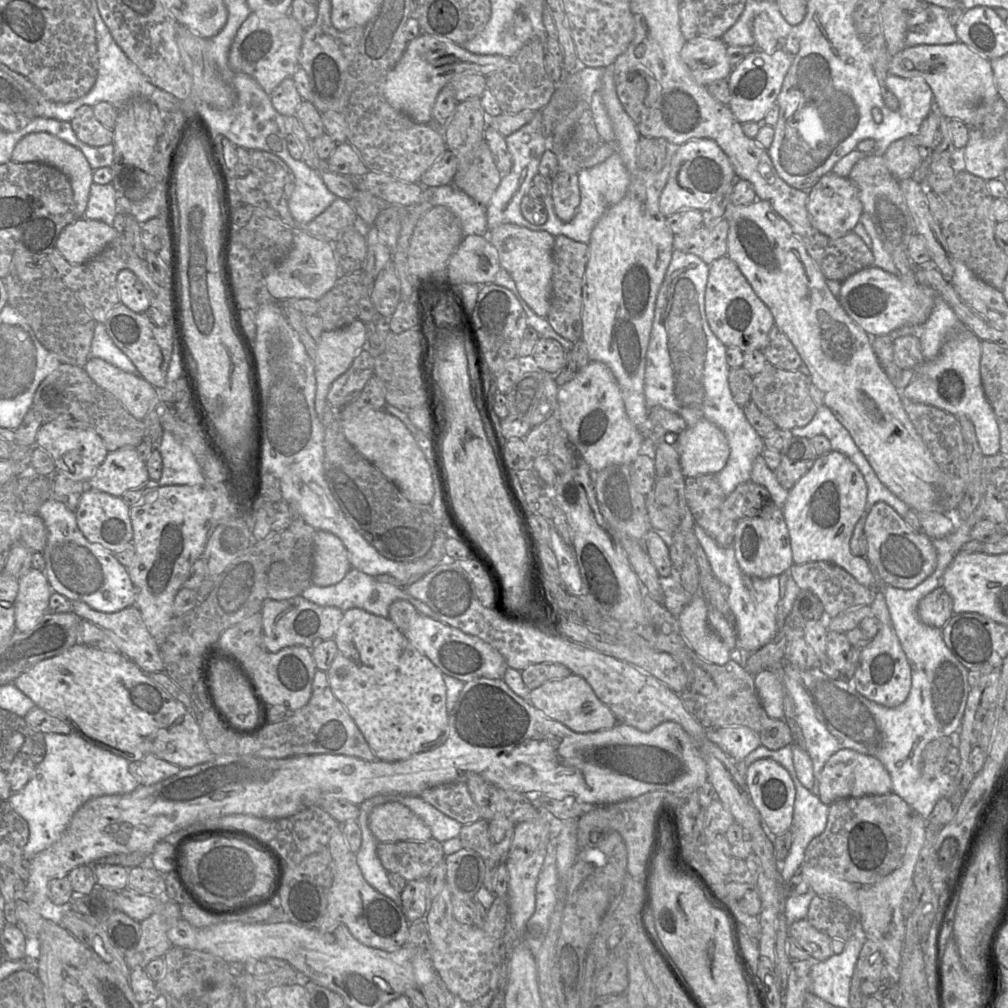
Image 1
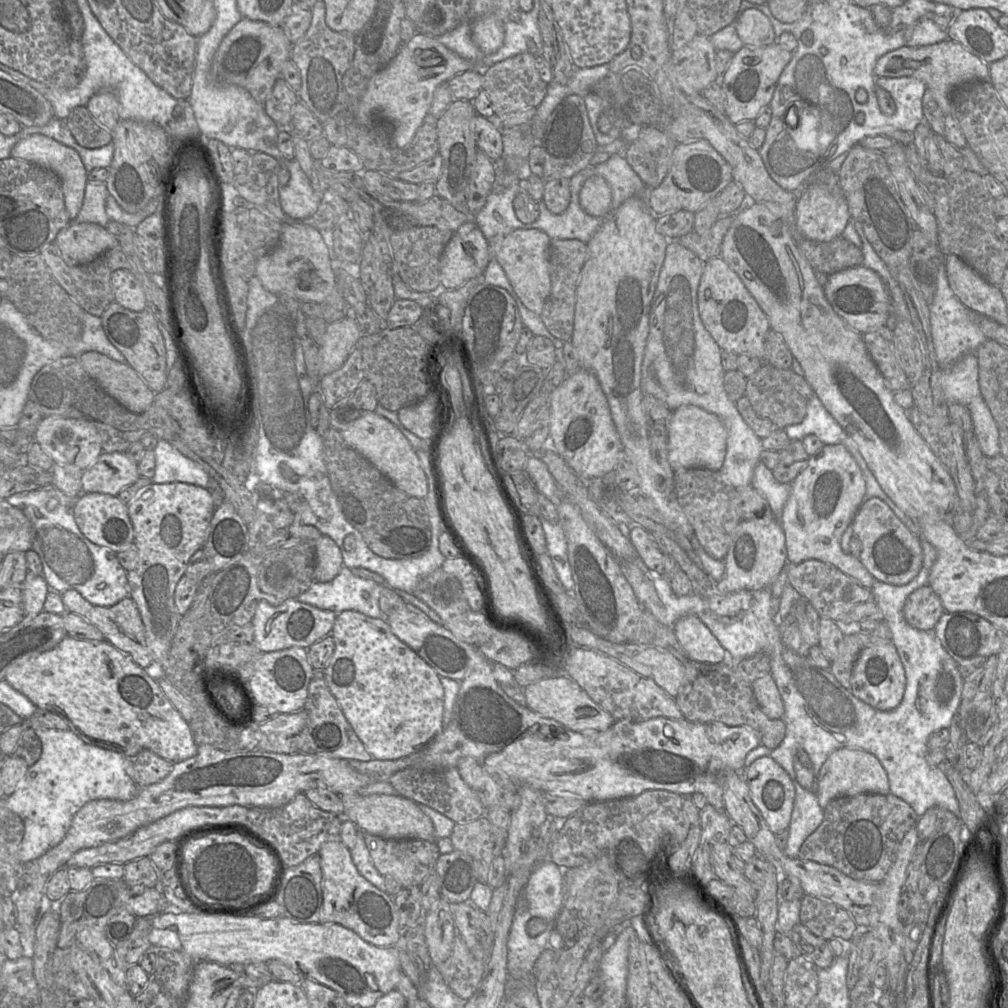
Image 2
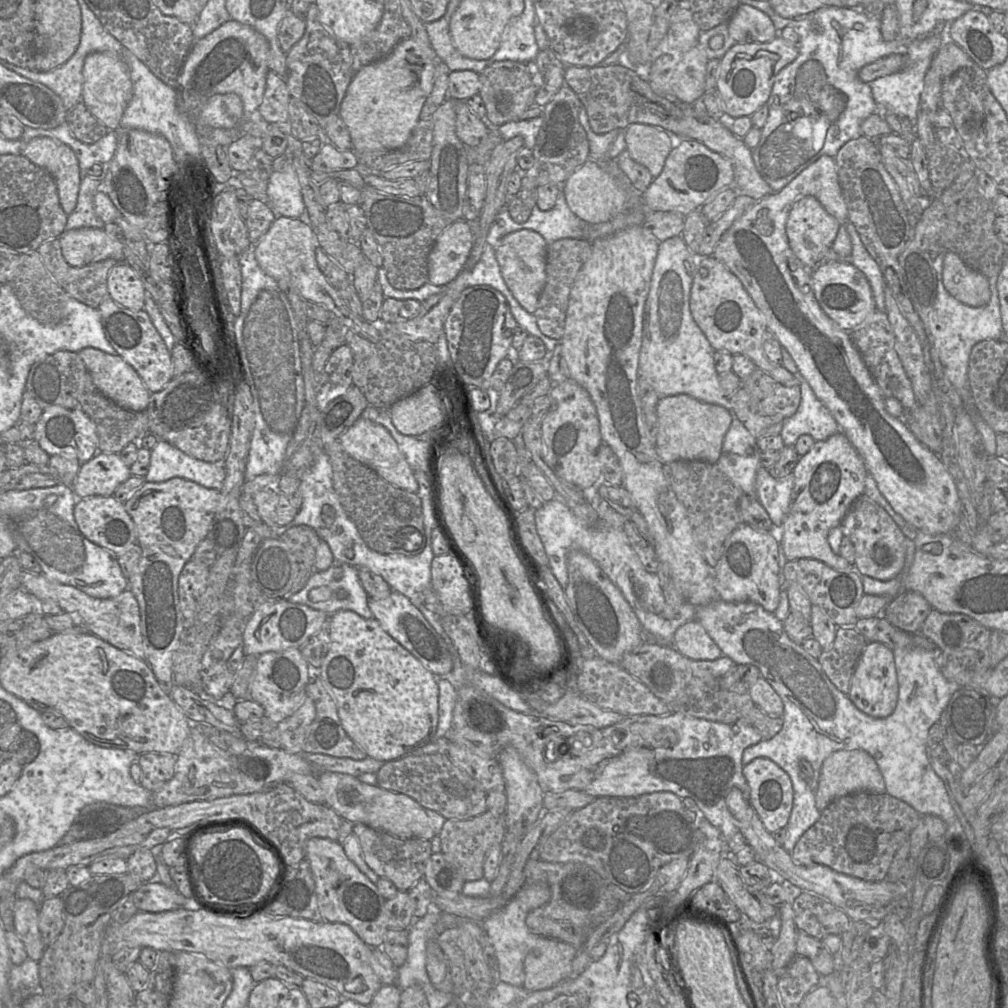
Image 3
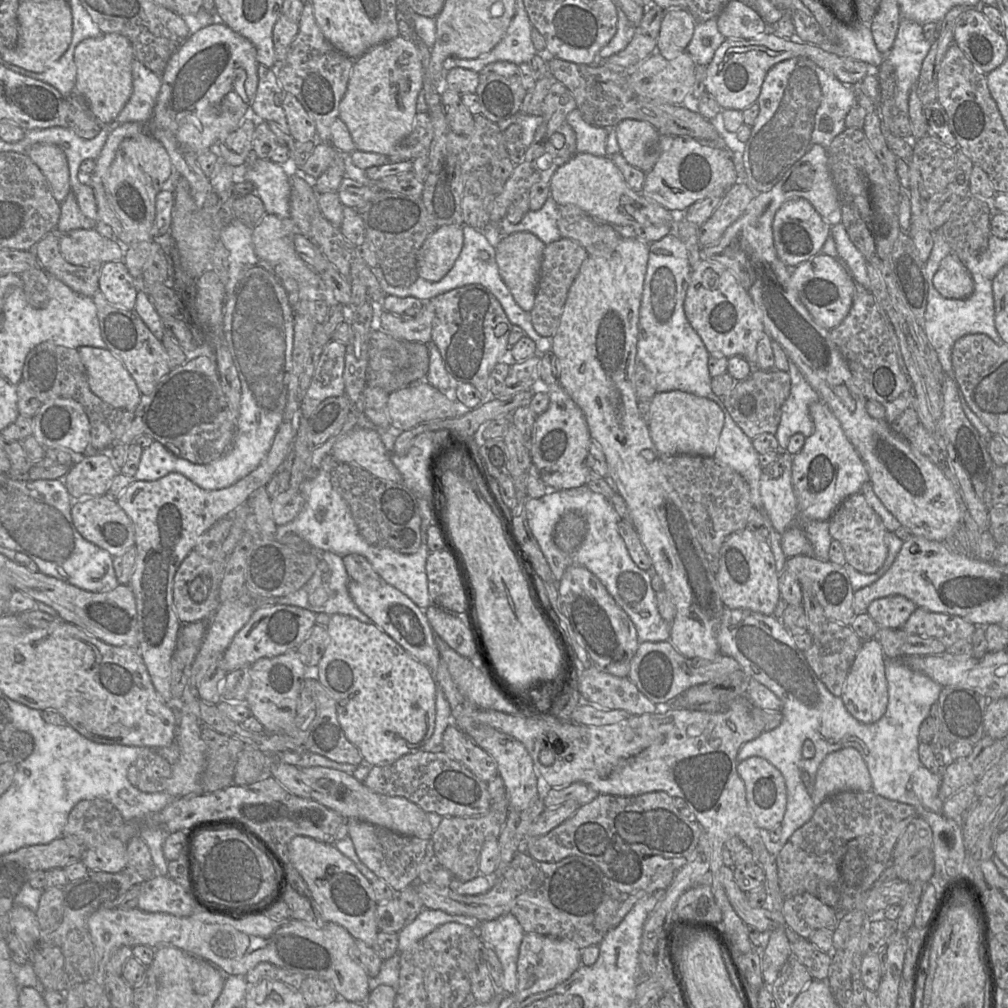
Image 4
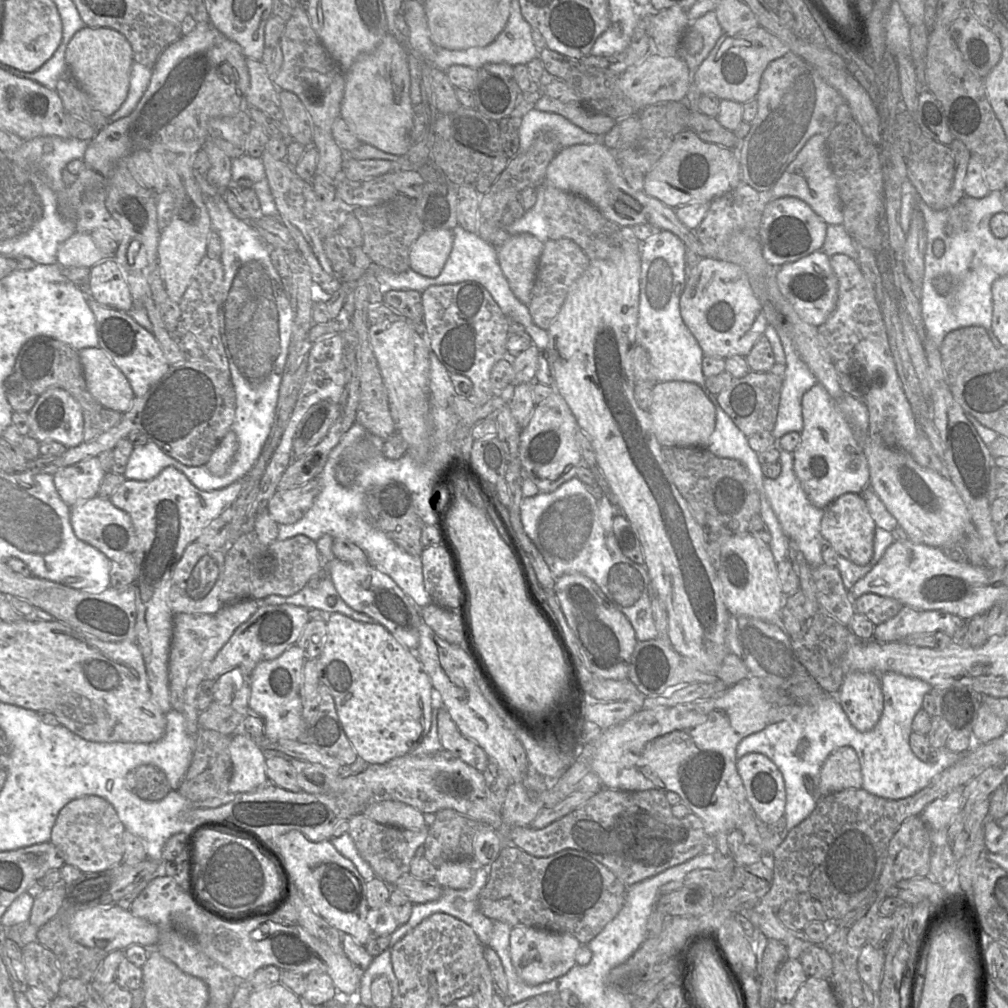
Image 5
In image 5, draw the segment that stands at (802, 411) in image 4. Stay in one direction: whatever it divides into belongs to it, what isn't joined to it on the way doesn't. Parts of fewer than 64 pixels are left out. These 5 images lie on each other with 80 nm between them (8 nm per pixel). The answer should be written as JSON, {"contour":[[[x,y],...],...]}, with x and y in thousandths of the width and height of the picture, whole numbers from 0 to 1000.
{"contour":[[[770,324],[770,328],[780,355],[771,416],[765,428],[772,437],[780,430],[796,428],[796,394],[811,376],[789,347],[784,334],[774,324]]]}

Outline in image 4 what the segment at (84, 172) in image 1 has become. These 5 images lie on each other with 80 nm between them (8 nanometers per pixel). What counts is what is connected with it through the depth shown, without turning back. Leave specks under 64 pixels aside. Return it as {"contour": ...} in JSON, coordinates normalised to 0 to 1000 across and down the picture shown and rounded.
{"contour":[[[35,143],[27,154],[47,177],[55,197],[63,200],[70,190],[69,170],[63,150],[53,143]]]}

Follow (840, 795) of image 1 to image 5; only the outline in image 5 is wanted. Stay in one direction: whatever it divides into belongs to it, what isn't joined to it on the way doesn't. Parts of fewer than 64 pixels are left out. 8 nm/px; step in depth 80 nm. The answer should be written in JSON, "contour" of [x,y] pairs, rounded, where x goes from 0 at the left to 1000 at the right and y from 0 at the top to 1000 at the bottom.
{"contour":[[[842,740],[827,744],[813,763],[812,785],[814,791],[842,783],[855,782],[856,770],[849,745]]]}

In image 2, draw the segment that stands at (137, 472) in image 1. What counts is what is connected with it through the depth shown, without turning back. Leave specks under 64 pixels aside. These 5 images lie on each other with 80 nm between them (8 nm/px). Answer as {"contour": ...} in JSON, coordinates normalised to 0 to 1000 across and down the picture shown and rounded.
{"contour":[[[102,448],[91,462],[82,467],[80,474],[81,487],[116,492],[121,485],[139,474],[136,460],[129,455],[125,448]]]}

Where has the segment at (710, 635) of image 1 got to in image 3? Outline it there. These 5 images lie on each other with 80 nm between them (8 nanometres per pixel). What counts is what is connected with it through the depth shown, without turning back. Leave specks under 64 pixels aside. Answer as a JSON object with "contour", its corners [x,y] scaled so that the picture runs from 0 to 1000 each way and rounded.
{"contour":[[[691,616],[675,621],[669,629],[667,640],[687,655],[710,655],[717,650],[710,637]]]}

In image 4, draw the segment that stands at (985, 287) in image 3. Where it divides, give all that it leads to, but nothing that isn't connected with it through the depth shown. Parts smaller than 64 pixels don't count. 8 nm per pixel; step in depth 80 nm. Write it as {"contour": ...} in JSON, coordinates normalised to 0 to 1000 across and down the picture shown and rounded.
{"contour":[[[947,252],[938,254],[926,274],[927,286],[938,296],[956,297],[966,288],[964,274]]]}

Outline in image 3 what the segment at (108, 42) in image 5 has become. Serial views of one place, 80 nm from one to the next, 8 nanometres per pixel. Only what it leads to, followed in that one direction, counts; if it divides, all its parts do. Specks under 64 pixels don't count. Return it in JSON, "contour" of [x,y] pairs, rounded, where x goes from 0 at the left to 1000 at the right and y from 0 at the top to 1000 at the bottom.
{"contour":[[[109,51],[91,52],[83,60],[81,75],[81,101],[107,129],[120,129],[120,117],[132,94],[132,82],[124,60]]]}

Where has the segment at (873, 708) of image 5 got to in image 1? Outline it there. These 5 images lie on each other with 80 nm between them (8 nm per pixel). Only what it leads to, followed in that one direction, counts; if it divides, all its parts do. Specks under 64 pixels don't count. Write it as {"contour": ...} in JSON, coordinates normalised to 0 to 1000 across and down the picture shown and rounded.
{"contour":[[[875,586],[869,588],[864,603],[867,612],[872,617],[872,626],[868,633],[854,645],[845,678],[858,692],[875,700],[886,702],[897,697],[903,688],[904,661],[888,627]]]}

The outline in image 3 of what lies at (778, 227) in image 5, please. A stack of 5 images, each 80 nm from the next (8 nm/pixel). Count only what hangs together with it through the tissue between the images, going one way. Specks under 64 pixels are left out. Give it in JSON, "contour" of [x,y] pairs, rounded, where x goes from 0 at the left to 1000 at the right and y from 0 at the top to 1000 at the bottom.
{"contour":[[[807,194],[788,200],[780,219],[780,234],[788,253],[800,266],[810,266],[813,252],[824,245],[834,221]]]}

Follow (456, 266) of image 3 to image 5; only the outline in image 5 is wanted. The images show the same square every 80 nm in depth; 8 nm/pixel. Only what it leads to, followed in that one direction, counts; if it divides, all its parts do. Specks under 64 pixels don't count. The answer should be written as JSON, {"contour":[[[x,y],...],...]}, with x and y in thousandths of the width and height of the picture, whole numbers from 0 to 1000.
{"contour":[[[448,228],[423,229],[410,241],[406,251],[407,267],[425,275],[437,273],[449,244]]]}

